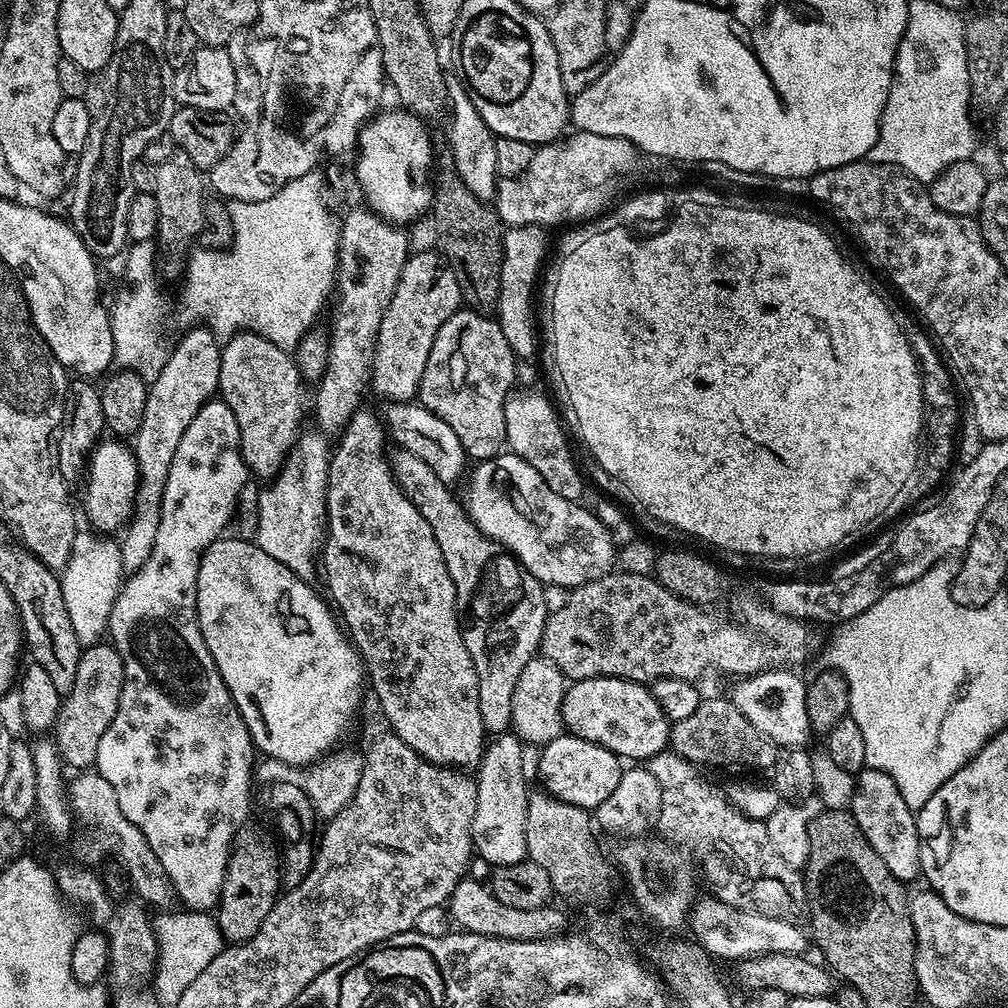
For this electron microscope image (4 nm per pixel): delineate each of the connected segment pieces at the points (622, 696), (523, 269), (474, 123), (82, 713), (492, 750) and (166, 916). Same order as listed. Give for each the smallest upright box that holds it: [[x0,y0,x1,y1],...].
[[562,676,670,762],[494,224,548,362],[444,74,498,202],[54,643,124,770],[472,730,530,867],[154,910,226,1006]]

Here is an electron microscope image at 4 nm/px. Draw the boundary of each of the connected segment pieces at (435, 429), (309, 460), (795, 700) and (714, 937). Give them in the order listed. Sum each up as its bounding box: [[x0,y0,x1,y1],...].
[[382,402,470,485],[254,430,330,578],[730,670,814,749],[690,898,810,962]]

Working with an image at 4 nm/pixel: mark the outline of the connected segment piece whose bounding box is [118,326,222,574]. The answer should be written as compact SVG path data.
M207 326L189 328L192 329L173 346L172 352L170 348L160 373L148 384L146 410L134 437L136 465L140 471L138 503L118 540L122 566L128 574L146 566L146 558L150 558L150 550L154 550L160 503L170 474L170 462L174 462L174 450L178 450L178 442L182 442L186 426L194 422L194 414L198 414L206 401L217 395L220 387L221 341Z

